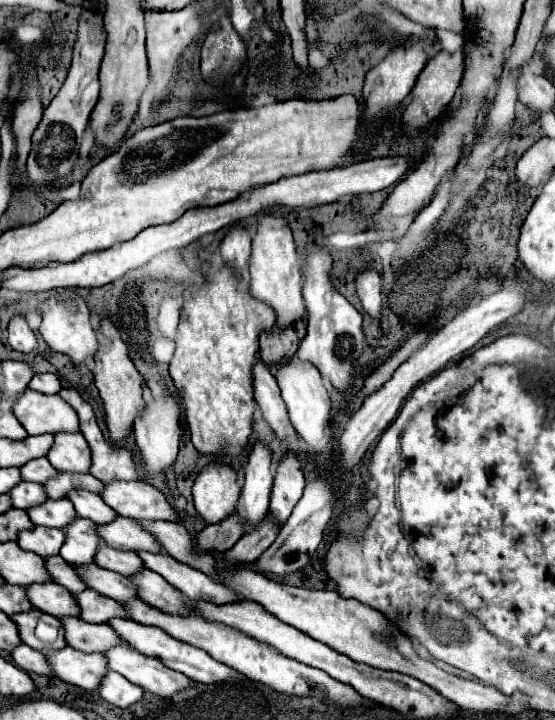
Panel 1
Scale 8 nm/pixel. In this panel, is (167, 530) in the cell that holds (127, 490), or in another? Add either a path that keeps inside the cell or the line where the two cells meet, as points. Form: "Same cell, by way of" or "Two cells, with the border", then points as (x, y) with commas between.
Two cells, with the border (138, 521), (179, 521)

